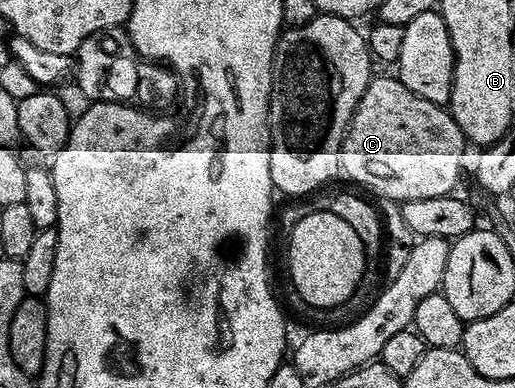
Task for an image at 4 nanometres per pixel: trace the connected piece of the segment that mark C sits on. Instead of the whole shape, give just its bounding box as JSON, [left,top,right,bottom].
[339,76,465,204]

